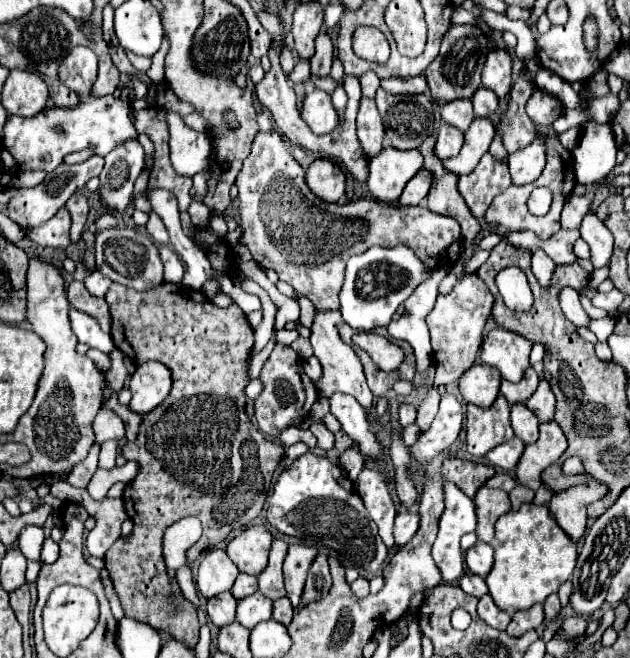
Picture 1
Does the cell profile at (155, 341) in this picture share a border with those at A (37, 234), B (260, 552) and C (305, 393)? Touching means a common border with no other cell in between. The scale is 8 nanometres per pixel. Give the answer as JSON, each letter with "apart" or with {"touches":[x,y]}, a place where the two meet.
{"A":"apart","B":{"touches":[247,528]},"C":{"touches":[264,434]}}

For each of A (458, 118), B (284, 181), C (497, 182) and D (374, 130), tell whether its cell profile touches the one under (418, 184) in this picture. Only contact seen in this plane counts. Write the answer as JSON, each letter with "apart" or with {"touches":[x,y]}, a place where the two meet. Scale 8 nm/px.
{"A":"apart","B":{"touches":[409,205]},"C":"apart","D":"apart"}

